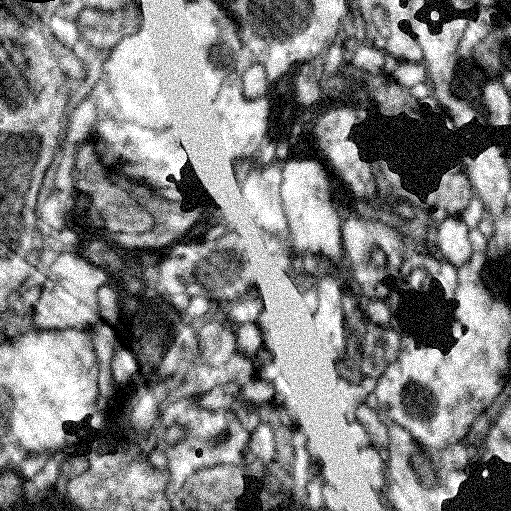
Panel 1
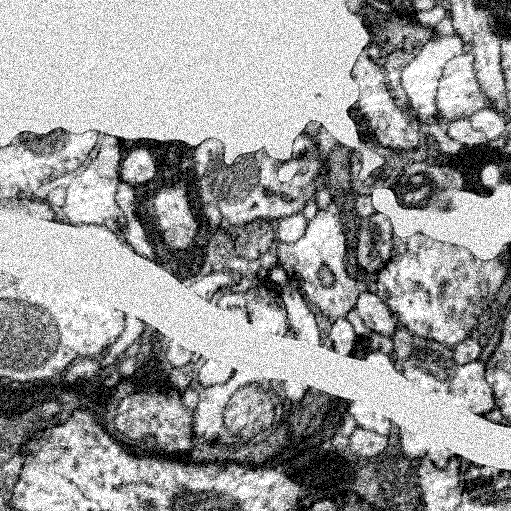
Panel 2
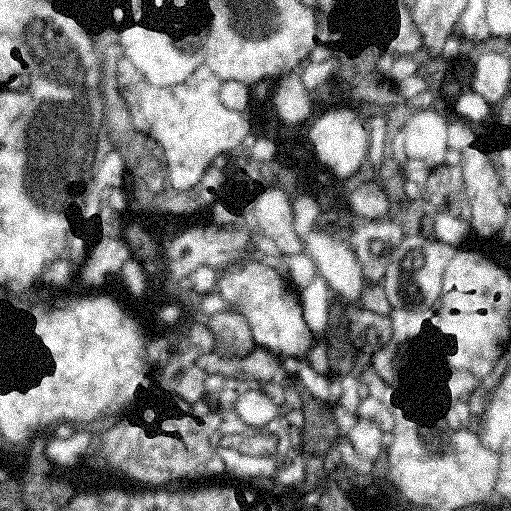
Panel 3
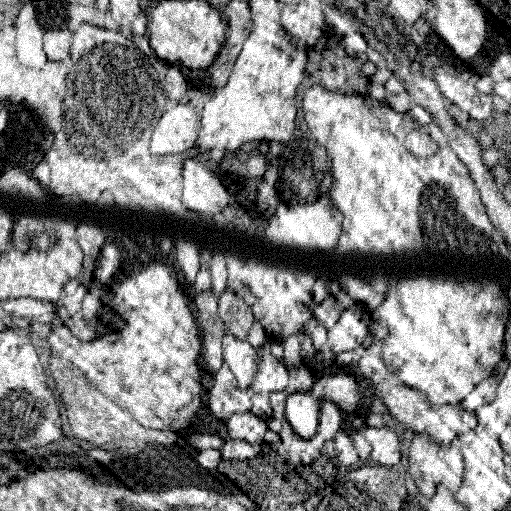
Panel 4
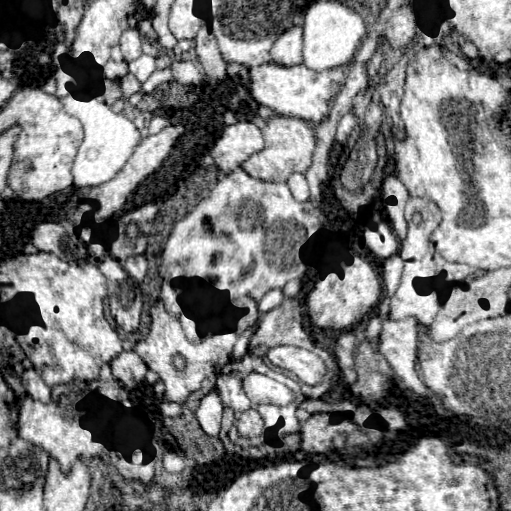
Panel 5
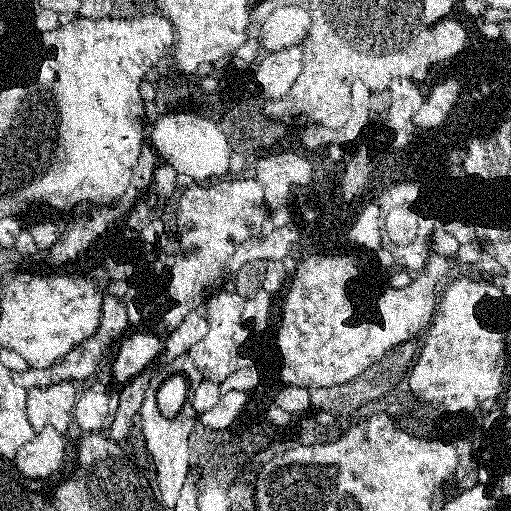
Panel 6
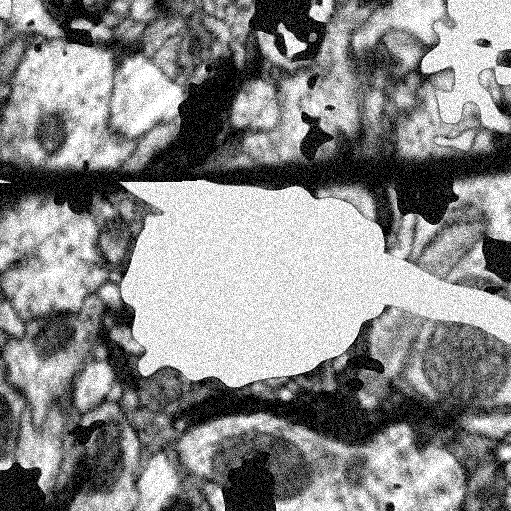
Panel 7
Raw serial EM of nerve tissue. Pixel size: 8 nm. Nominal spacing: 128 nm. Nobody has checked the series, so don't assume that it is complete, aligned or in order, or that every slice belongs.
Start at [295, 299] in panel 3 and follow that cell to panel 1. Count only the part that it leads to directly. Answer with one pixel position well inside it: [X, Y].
[248, 340]

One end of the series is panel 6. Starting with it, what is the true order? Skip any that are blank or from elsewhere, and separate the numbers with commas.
6, 4, 7, 5, 2, 1, 3

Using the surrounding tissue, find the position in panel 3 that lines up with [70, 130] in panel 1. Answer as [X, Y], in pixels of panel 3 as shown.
[115, 97]

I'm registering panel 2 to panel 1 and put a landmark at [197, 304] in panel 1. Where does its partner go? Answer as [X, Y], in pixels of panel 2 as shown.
[218, 213]

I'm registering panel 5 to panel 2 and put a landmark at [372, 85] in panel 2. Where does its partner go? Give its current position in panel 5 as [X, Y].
[152, 143]

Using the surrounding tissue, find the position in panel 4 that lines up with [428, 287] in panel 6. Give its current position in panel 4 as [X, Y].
[53, 335]

